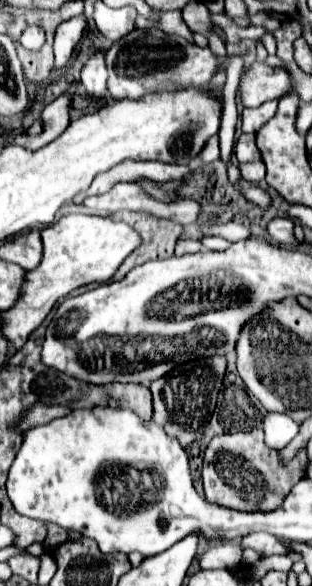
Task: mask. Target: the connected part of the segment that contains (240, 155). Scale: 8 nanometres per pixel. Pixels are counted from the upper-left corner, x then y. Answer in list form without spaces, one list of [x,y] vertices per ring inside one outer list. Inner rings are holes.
[[[241,134],[235,146],[235,154],[241,164],[261,160],[261,150],[255,144],[255,134]]]

